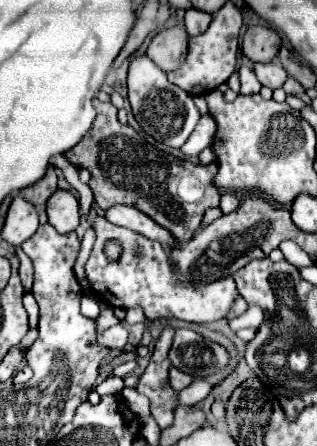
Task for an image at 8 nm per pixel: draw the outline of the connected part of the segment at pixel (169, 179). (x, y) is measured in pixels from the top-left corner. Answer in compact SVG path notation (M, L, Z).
M98 99L94 101L96 105L96 121L90 129L90 133L68 151L68 161L74 167L82 167L90 171L90 189L94 191L94 201L100 209L108 209L114 203L124 203L124 205L132 205L140 211L144 211L152 221L156 221L160 227L168 229L172 233L172 237L176 239L178 245L188 243L194 233L198 231L204 211L208 207L218 207L220 203L220 191L214 185L214 175L218 173L218 165L210 163L210 165L198 165L198 163L190 163L184 159L178 159L166 151L160 151L158 147L150 145L148 141L144 141L130 125L122 125L116 117L118 109L112 103L100 103Z

